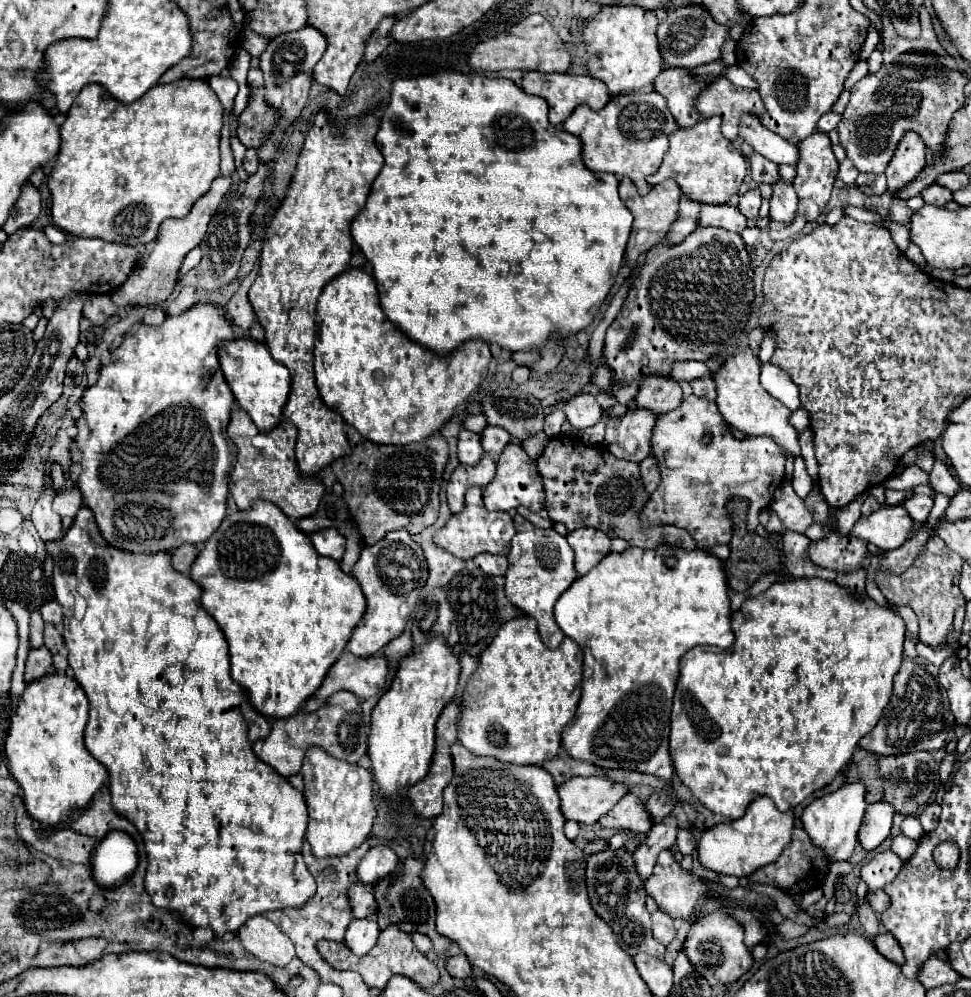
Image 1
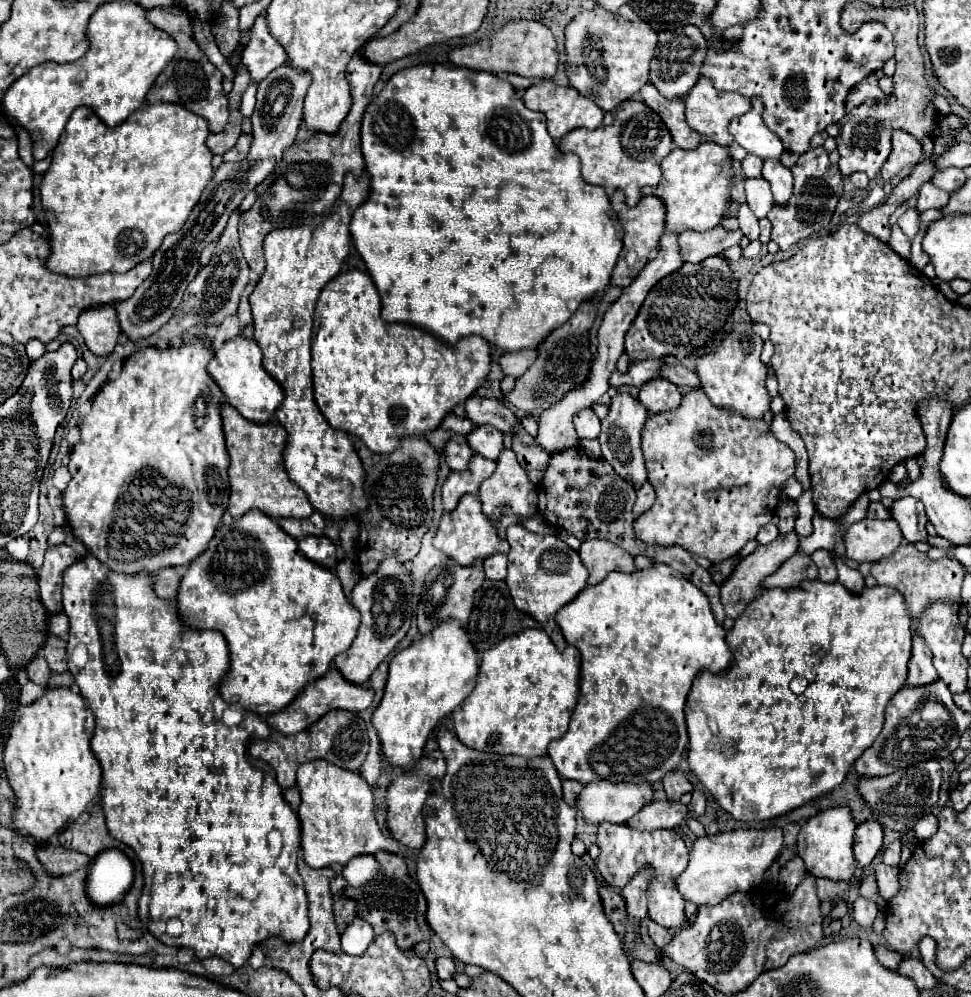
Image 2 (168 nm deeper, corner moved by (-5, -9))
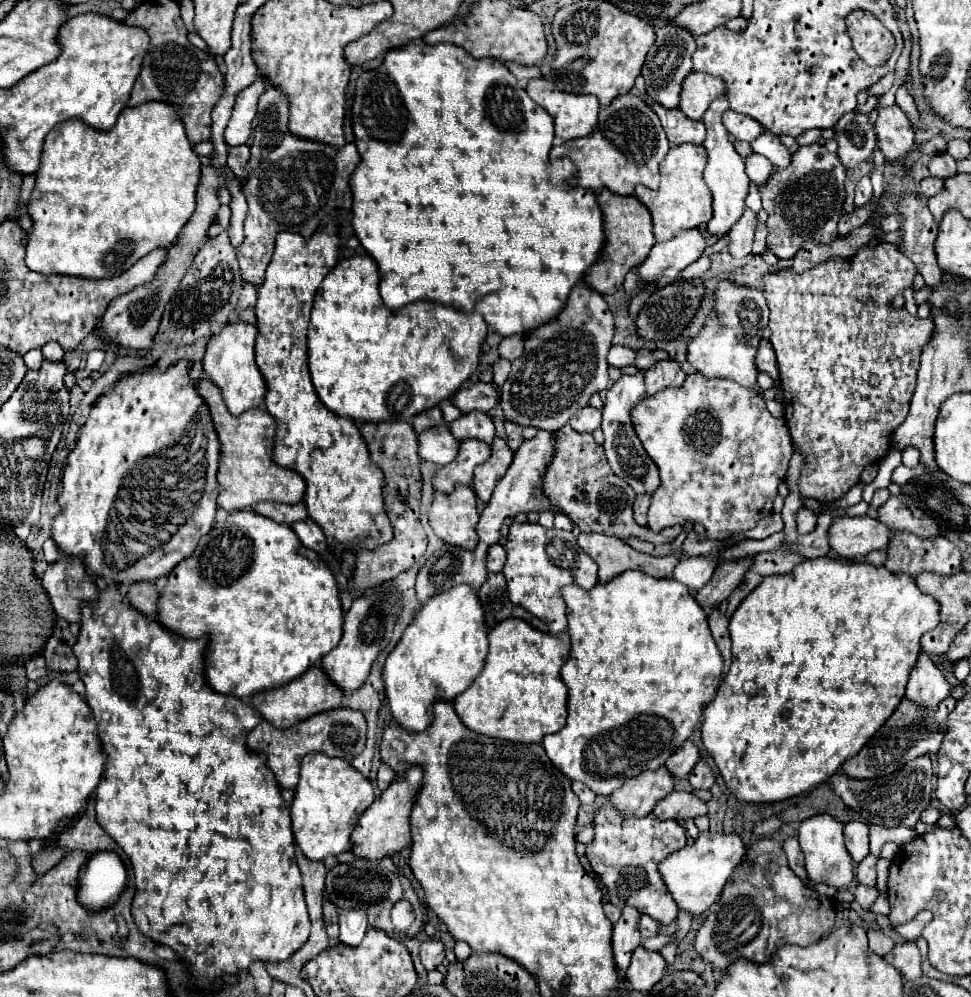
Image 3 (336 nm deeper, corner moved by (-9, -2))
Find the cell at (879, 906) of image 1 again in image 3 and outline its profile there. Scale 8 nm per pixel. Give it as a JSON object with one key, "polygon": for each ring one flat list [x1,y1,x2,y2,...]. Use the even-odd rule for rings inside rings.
{"polygon":[[868,855,856,869,856,879,858,883,866,887,876,887,876,857]]}

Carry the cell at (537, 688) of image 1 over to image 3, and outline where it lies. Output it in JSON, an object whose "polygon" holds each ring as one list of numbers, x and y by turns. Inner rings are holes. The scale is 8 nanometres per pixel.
{"polygon":[[506,619,504,623,498,623,490,635,490,651,484,663,482,673,474,679,474,683,460,693,452,705,454,711,460,715,462,723,480,735,498,737,506,741,520,741,520,743,540,743,544,735,556,733,566,723,568,713,568,687,560,679,560,667,568,661,570,651,570,637,566,633,562,635,548,635,534,627,530,627,522,619]]}

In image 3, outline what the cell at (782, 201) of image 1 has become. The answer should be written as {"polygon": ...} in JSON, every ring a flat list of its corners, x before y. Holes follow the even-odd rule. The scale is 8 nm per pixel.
{"polygon":[[766,131,756,141,752,141,752,149,754,153,768,157,776,169,784,169,790,163,790,151,780,143,780,139,772,131]]}

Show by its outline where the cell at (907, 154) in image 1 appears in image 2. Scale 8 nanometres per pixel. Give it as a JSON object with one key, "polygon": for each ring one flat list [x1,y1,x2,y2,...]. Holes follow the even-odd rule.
{"polygon":[[904,130,892,132,892,152,888,162,882,166,880,174,884,180,892,180,904,166,916,166,922,158,922,146]]}

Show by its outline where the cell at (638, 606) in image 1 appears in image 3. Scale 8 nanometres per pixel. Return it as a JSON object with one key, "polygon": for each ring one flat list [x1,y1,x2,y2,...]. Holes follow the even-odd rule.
{"polygon":[[624,571,622,575,618,575,616,579,612,579,608,583,594,585,590,591,584,591,576,585,568,585,560,593,566,601,568,633,572,637,570,659,562,667,562,679,568,687,568,721,566,721,566,727,560,729,558,733,546,735,542,743,544,743,546,755,552,759,554,767,558,767,568,779,576,779,576,781,586,783,598,795,610,795,612,791,622,787,622,783,628,777,638,775,640,771,656,771,656,769,664,767,666,759,692,735,696,723,700,721,702,707,708,701,712,701,712,697,716,695,716,689,722,681,724,659,722,659,720,649,718,649,718,645,716,645,716,641,710,633,708,617,706,617,704,609,700,607,696,597,690,595,690,589,676,579,652,579,650,575,644,575,640,571]]}

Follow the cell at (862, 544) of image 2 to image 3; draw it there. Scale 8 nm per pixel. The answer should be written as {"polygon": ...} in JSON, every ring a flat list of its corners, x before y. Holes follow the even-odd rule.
{"polygon":[[870,515,836,517,828,535,832,551,850,559,862,559,872,551,886,549,890,543,890,529]]}

